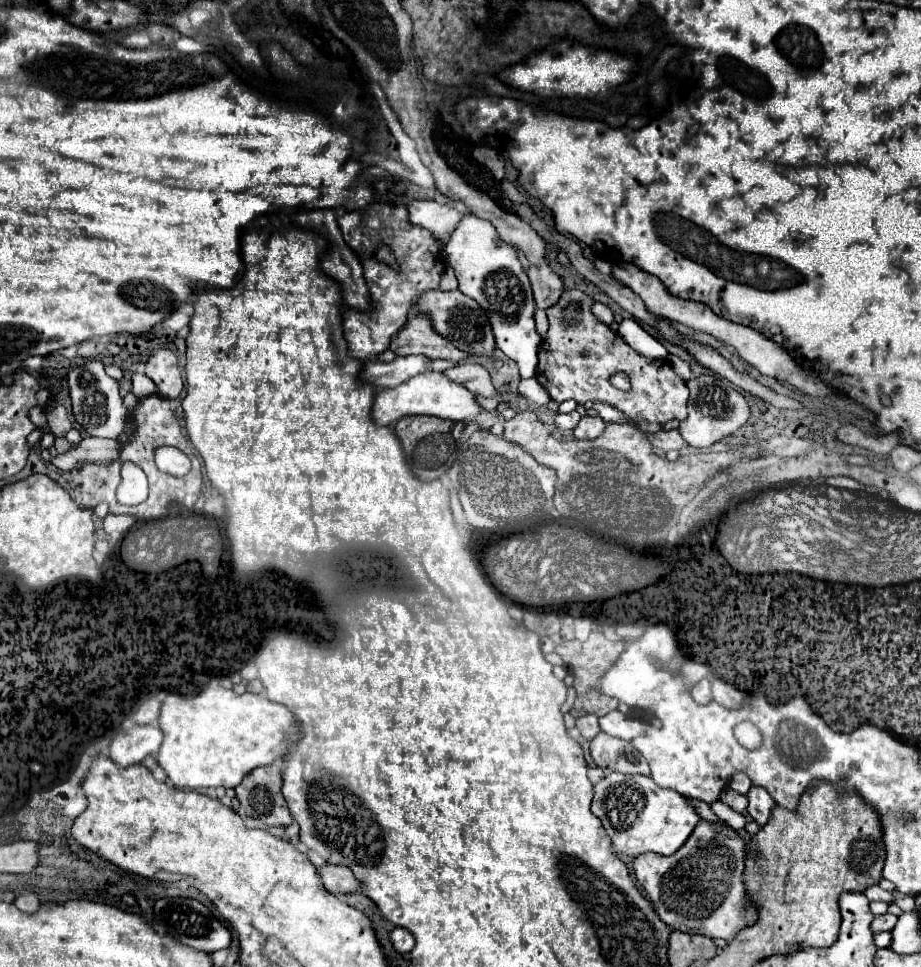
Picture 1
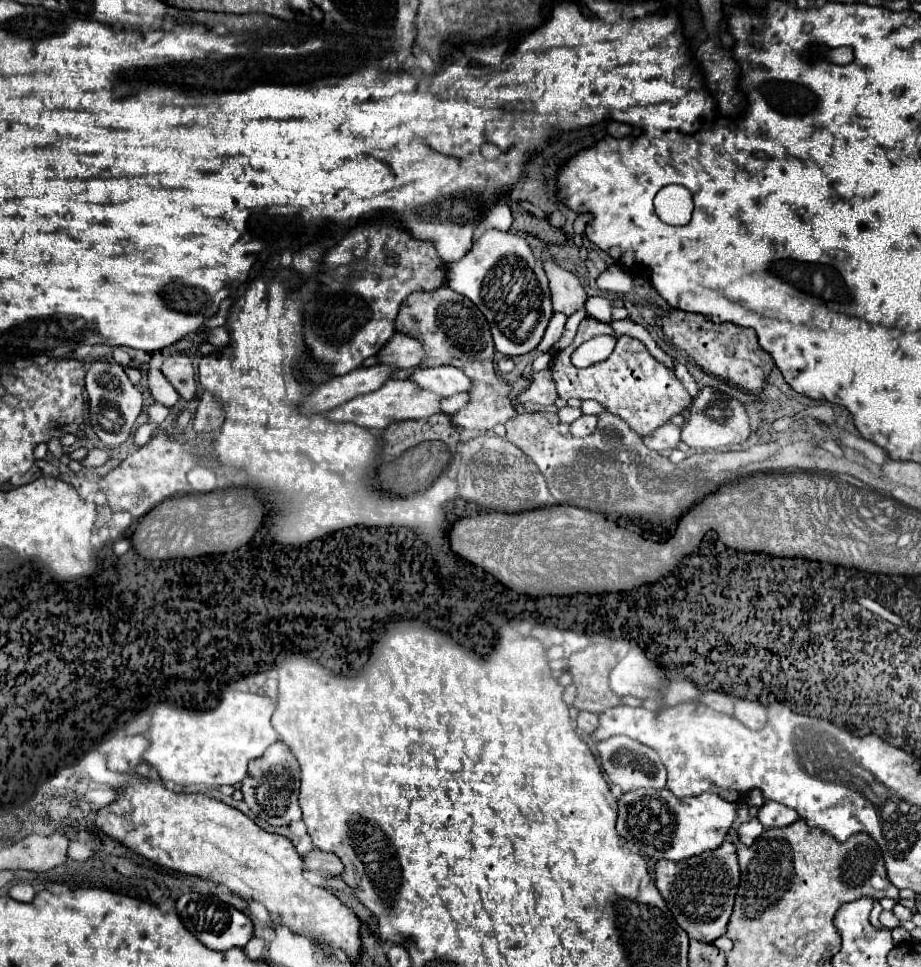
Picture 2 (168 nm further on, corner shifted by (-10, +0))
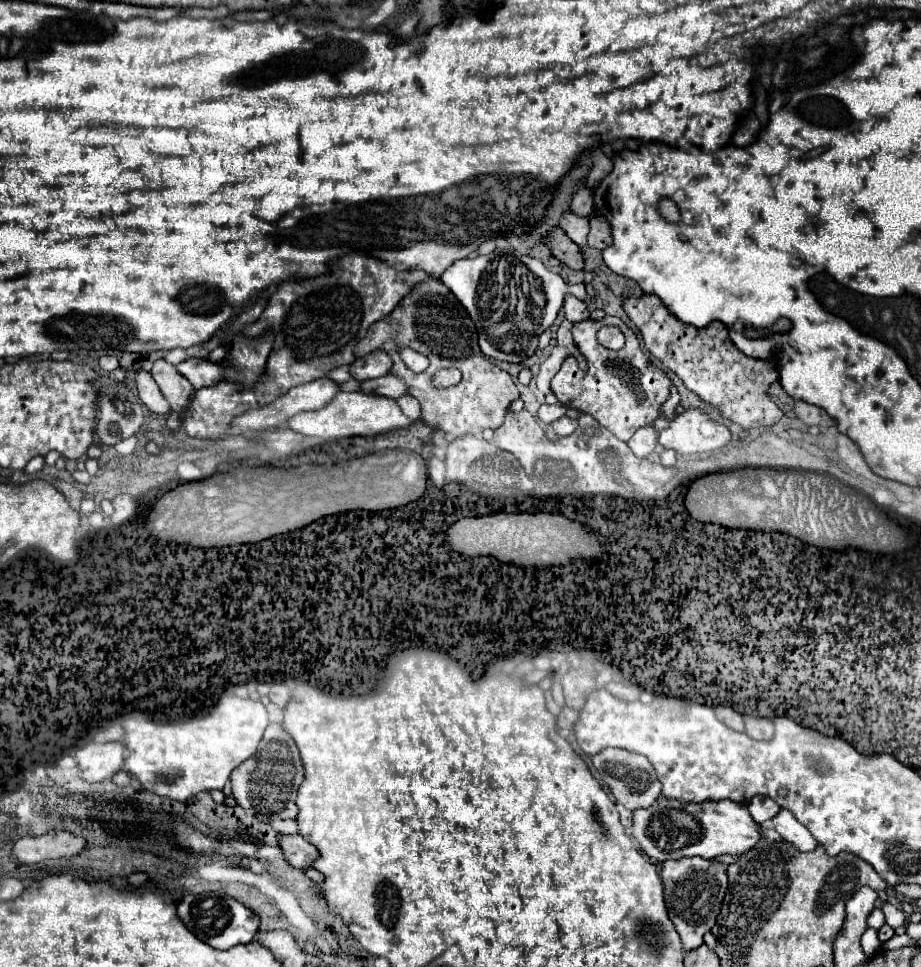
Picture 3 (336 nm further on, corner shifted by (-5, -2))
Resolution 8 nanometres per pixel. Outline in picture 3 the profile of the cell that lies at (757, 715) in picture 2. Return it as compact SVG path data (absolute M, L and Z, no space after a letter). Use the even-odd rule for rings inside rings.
M744 716L746 722L746 734L754 740L770 740L774 736L774 718Z

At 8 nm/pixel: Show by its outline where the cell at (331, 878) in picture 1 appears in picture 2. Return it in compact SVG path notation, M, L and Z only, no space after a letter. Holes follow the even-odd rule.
M313 850L305 856L305 864L311 872L319 874L321 878L339 878L343 872L343 862L335 854L327 854L321 850Z

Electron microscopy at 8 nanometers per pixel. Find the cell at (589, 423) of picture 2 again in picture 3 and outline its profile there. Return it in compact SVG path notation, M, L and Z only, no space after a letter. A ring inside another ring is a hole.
M562 416L562 418L554 420L550 426L552 426L552 430L554 430L558 436L568 436L568 434L572 434L572 432L578 428L578 422L576 422L576 418Z

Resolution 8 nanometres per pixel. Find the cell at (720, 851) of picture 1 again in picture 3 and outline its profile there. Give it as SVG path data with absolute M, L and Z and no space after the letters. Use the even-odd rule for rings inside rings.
M680 858L668 860L662 864L662 880L664 880L664 898L668 906L668 916L674 922L684 950L694 950L694 940L702 940L702 936L716 924L716 916L722 906L722 898L728 886L726 866L716 860L704 858Z

